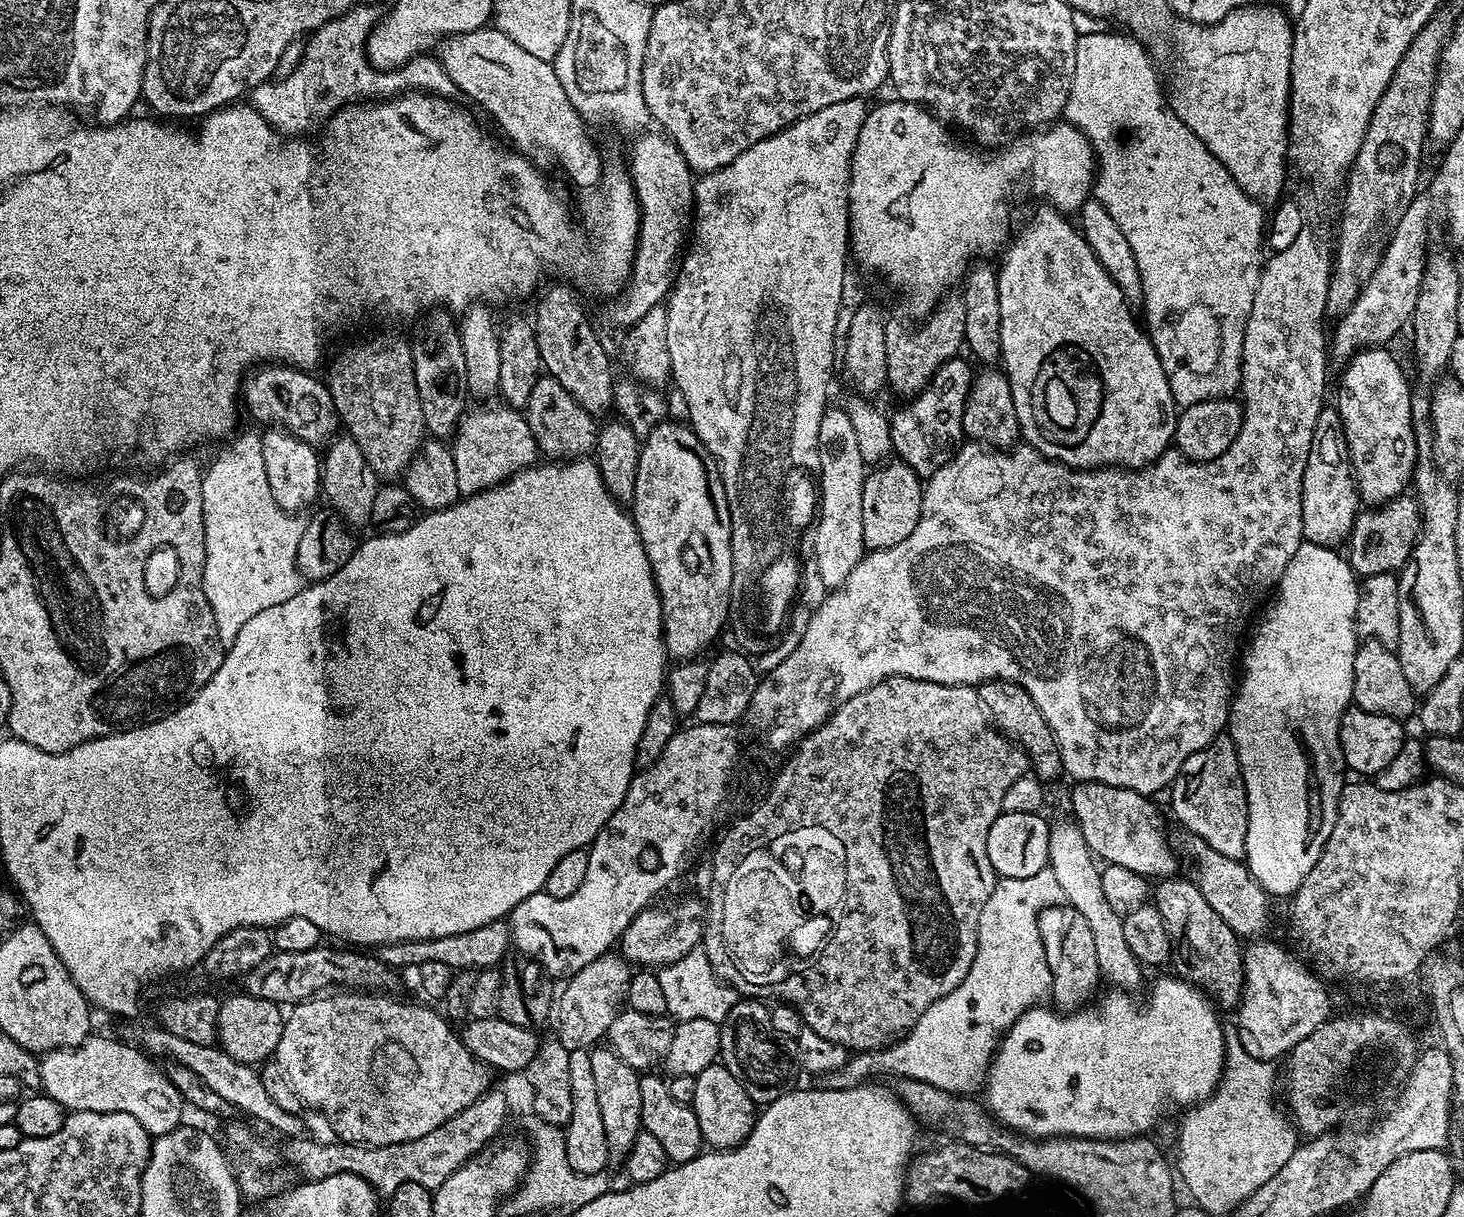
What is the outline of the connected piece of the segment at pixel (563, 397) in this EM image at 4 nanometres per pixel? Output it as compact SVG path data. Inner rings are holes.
M544 374L539 377L534 390L530 393L530 400L526 409L530 434L534 434L534 442L541 453L544 452L549 461L567 462L577 458L584 458L596 447L597 421L558 382L554 377Z

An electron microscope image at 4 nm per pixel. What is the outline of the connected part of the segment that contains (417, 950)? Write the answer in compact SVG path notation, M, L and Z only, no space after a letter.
M495 920L478 930L466 930L466 934L450 934L446 938L433 940L403 940L393 944L379 945L378 955L382 962L391 968L405 970L415 969L422 962L446 962L454 970L492 970L496 963L510 952L510 929L504 920Z

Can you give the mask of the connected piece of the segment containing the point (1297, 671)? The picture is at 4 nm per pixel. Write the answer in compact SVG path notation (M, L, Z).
M1301 542L1298 550L1294 550L1294 558L1290 558L1280 583L1275 589L1276 601L1269 606L1264 621L1257 626L1256 633L1252 636L1252 641L1249 644L1247 641L1246 647L1243 649L1242 672L1244 668L1244 677L1241 680L1239 677L1238 683L1235 685L1232 707L1228 710L1226 732L1231 736L1236 747L1248 799L1248 829L1246 830L1244 860L1250 874L1272 898L1276 898L1276 896L1291 897L1298 890L1298 886L1302 886L1302 882L1306 882L1306 874L1310 874L1310 870L1314 870L1314 862L1318 862L1318 858L1330 838L1330 830L1334 830L1334 822L1340 805L1340 792L1346 783L1346 765L1340 755L1340 719L1352 704L1354 654L1358 647L1356 611L1358 610L1360 585L1356 573L1352 570L1352 565L1341 553L1340 556L1338 553L1336 548L1327 548L1307 542Z

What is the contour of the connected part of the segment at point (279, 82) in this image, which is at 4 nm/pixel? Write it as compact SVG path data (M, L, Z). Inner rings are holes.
M366 2L357 8L351 8L346 14L326 22L307 37L298 66L290 75L283 78L273 78L267 84L259 84L250 94L251 107L256 109L271 128L276 129L284 138L304 138L317 128L323 129L328 121L341 108L353 102L368 102L373 98L392 98L397 95L395 75L385 74L368 63L368 35L380 23L382 12Z

